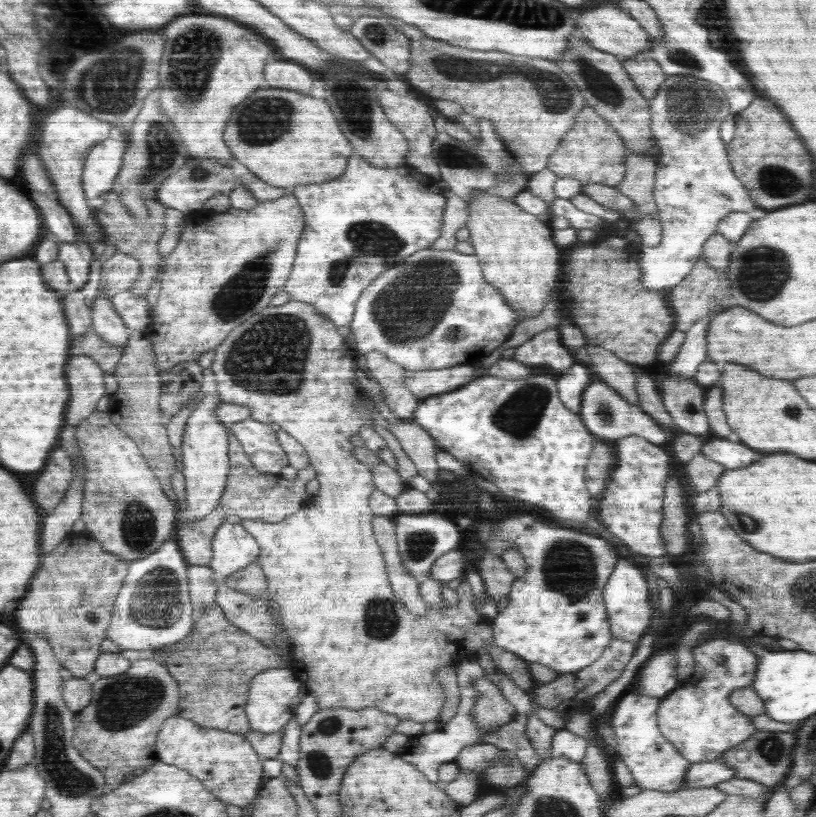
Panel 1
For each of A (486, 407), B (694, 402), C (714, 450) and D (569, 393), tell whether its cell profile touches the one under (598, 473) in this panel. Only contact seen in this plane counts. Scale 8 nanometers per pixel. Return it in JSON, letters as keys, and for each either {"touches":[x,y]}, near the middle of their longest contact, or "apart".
{"A":{"touches":[584,470]},"B":"apart","C":"apart","D":"apart"}

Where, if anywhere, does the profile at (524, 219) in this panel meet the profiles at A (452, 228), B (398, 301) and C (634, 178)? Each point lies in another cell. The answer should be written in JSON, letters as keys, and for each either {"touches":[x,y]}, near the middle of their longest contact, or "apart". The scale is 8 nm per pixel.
{"A":{"touches":[468,215]},"B":{"touches":[478,258]},"C":"apart"}

